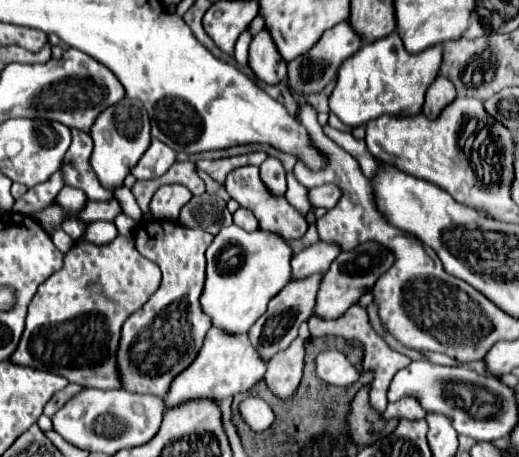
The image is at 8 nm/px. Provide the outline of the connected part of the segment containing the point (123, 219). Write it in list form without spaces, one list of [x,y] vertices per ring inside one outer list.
[[[119,213],[119,217],[115,217],[115,225],[117,225],[117,231],[123,233],[123,235],[133,235],[133,229],[135,229],[135,221],[131,221],[131,217],[127,217],[125,213]]]

